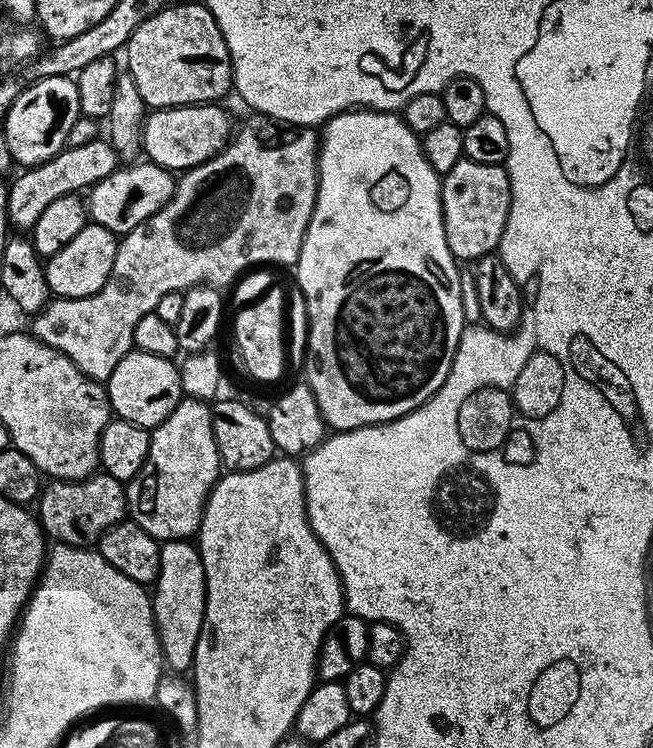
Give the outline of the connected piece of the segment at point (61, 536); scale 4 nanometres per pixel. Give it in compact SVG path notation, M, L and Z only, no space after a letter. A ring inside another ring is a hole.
M100 470L84 480L52 480L43 485L38 497L38 519L45 537L52 536L64 546L83 548L92 546L100 535L125 519L128 493L125 485Z

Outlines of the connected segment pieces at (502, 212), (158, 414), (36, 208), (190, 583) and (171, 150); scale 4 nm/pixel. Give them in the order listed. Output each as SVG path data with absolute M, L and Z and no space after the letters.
M461 158L454 162L454 166L450 166L448 172L443 173L440 197L446 242L457 261L475 262L499 249L512 201L510 178L504 164L487 164Z
M139 350L127 352L122 362L114 366L114 374L110 374L106 381L106 391L112 411L119 419L149 430L157 428L184 396L179 367L158 354L146 354Z
M97 138L82 146L65 147L63 151L44 163L31 165L14 182L11 181L7 194L8 223L17 231L28 232L37 224L39 215L55 198L71 195L92 187L104 177L108 177L118 166L118 157L111 143Z
M166 540L160 545L160 573L154 585L152 596L152 616L156 619L156 636L160 639L160 652L171 671L184 674L194 662L194 650L198 646L198 634L204 621L204 567L200 549L188 540Z
M213 102L149 111L142 127L143 155L159 168L167 168L176 174L214 159L221 150L228 147L234 132L231 118L220 107L219 103Z

